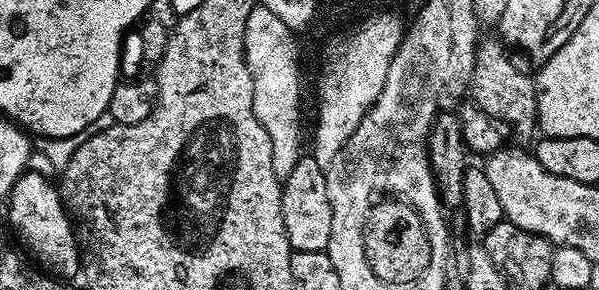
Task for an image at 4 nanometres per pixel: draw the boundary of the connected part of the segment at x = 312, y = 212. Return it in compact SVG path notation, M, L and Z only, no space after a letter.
M305 156L292 163L293 171L283 182L281 191L281 225L284 237L294 247L298 254L323 254L329 249L329 241L335 231L332 228L332 220L335 215L332 212L331 201L328 200L326 169L320 167L313 156Z

